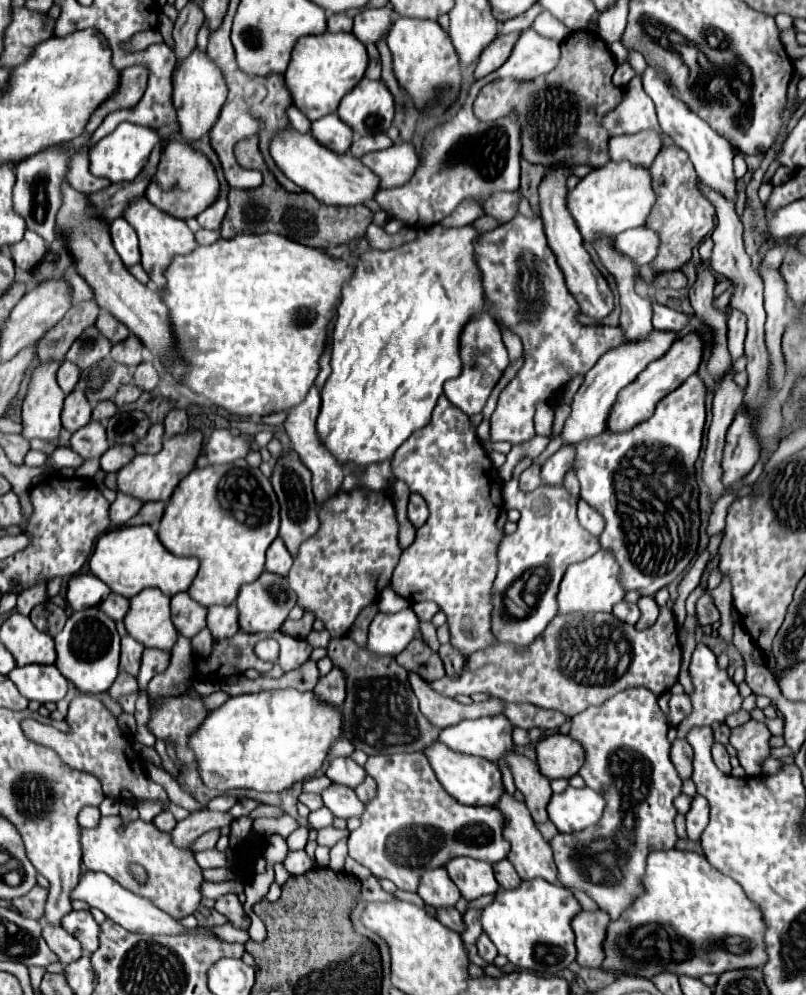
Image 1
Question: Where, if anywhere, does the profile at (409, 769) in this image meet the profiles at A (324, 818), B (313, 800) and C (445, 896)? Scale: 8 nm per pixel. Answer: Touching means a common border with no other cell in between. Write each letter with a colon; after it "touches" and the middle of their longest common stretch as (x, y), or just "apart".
A: apart
B: apart
C: touches (423, 872)

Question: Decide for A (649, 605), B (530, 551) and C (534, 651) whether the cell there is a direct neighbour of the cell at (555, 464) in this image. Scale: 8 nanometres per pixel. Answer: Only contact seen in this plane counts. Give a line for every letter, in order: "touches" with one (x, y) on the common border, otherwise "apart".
A: apart
B: touches (552, 486)
C: apart

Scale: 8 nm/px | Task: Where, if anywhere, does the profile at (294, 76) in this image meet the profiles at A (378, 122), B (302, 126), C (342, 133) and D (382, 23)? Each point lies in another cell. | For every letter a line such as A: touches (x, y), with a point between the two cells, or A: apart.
A: touches (348, 93)
B: touches (302, 112)
C: touches (323, 116)
D: touches (358, 39)

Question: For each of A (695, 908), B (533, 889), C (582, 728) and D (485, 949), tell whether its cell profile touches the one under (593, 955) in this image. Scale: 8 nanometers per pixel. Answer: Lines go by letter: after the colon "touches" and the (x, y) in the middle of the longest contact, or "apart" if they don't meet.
A: touches (602, 945)
B: touches (574, 936)
C: touches (606, 912)
D: apart

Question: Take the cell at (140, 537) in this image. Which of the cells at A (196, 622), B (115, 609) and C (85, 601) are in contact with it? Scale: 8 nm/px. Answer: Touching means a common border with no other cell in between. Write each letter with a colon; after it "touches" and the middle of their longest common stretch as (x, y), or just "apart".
A: touches (178, 593)
B: touches (120, 595)
C: touches (101, 581)

